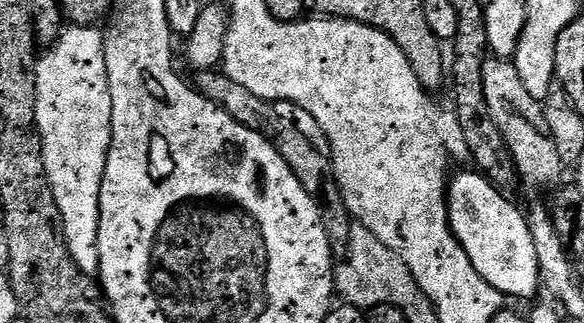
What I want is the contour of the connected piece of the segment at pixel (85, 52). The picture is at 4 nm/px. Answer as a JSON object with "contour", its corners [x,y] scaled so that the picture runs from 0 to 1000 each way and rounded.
{"contour":[[[122,84],[106,99],[84,155],[87,155],[86,164],[79,176],[75,167],[63,192],[60,356],[63,359],[63,402],[70,421],[70,452],[74,455],[74,505],[80,517],[80,554],[87,591],[94,604],[94,628],[101,628],[101,653],[108,666],[115,777],[122,777],[122,802],[128,802],[128,814],[135,814],[135,839],[142,839],[151,858],[164,861],[173,839],[173,817],[170,814],[170,591],[176,579],[176,529],[183,517],[183,480],[190,443],[190,282],[187,279],[187,235],[183,232],[183,195],[180,192],[180,118],[159,84]]]}

